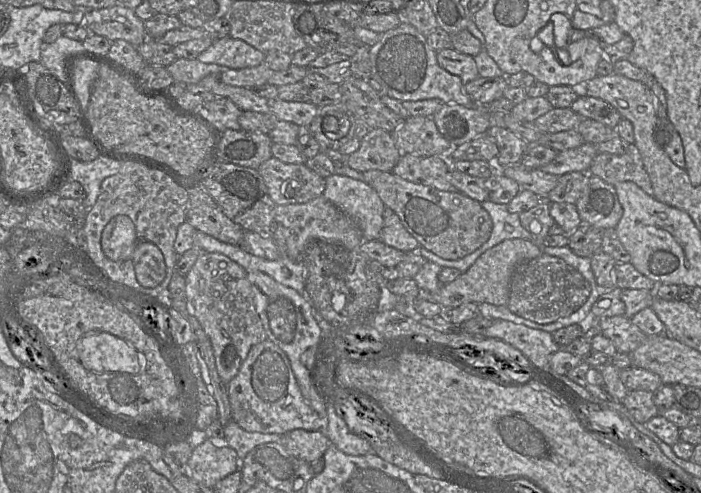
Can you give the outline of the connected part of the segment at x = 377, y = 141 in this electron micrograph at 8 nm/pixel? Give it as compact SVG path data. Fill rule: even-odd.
M372 128L360 140L359 148L347 156L347 165L361 173L367 170L391 172L401 154L392 133Z

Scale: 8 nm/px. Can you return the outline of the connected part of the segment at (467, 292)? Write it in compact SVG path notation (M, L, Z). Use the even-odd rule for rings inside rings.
M507 239L483 252L475 262L454 281L442 285L437 292L419 289L417 298L440 304L443 308L454 308L463 303L489 303L506 306L509 299L510 280L516 267L523 261L534 259L541 249L524 239Z

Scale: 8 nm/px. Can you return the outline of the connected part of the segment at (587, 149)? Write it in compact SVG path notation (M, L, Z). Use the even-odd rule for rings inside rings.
M584 143L577 148L558 152L552 162L540 169L558 177L570 172L588 173L590 165L598 153L595 145Z

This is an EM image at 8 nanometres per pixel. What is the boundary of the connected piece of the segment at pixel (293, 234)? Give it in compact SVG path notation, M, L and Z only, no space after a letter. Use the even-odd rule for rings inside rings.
M320 195L306 203L276 205L274 219L284 232L288 256L292 260L302 260L302 252L310 239L338 240L347 248L359 248L363 237L358 225L342 210Z

